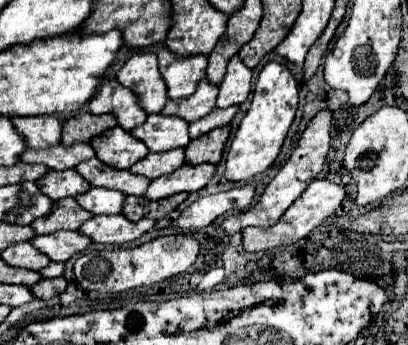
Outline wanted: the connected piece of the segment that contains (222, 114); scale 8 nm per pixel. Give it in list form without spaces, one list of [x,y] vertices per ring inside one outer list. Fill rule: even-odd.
[[[229,106],[229,108],[215,108],[211,114],[207,114],[205,118],[189,124],[189,138],[199,138],[215,128],[221,128],[221,126],[227,126],[231,122],[231,118],[235,116],[237,112],[237,106]]]

